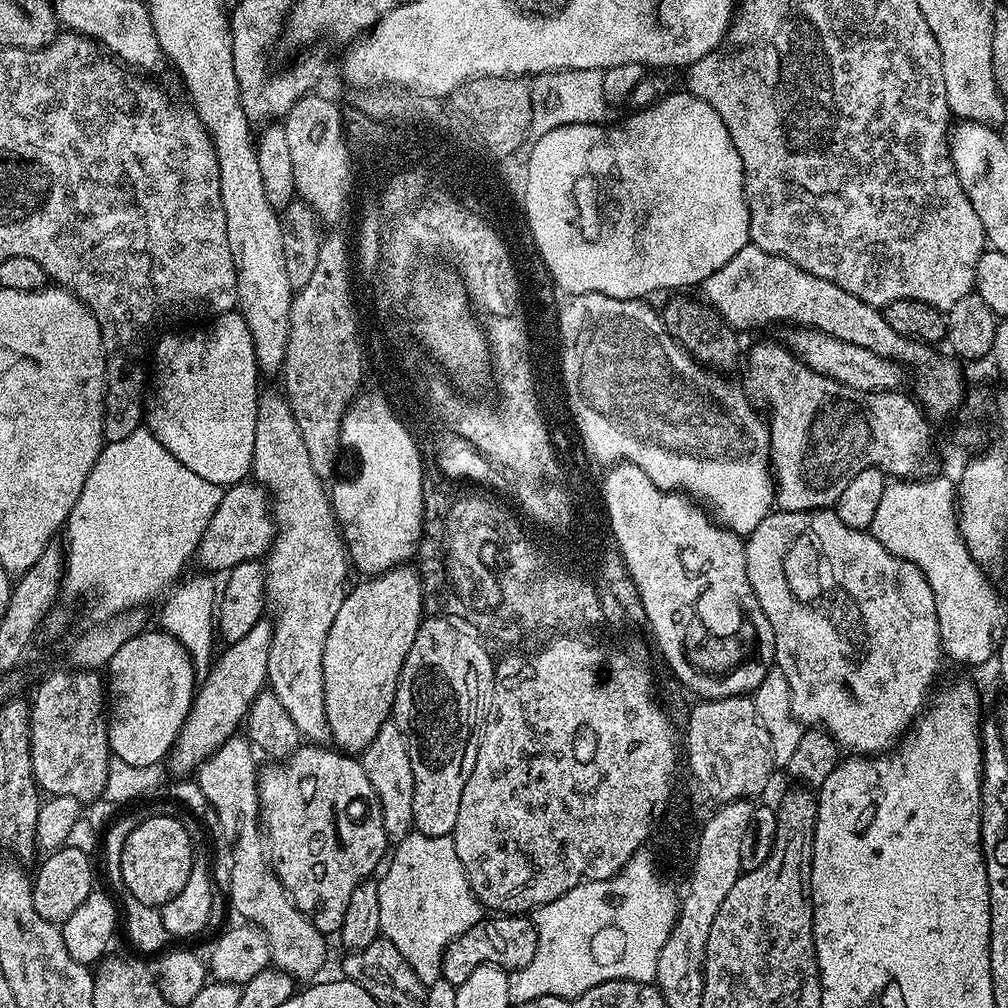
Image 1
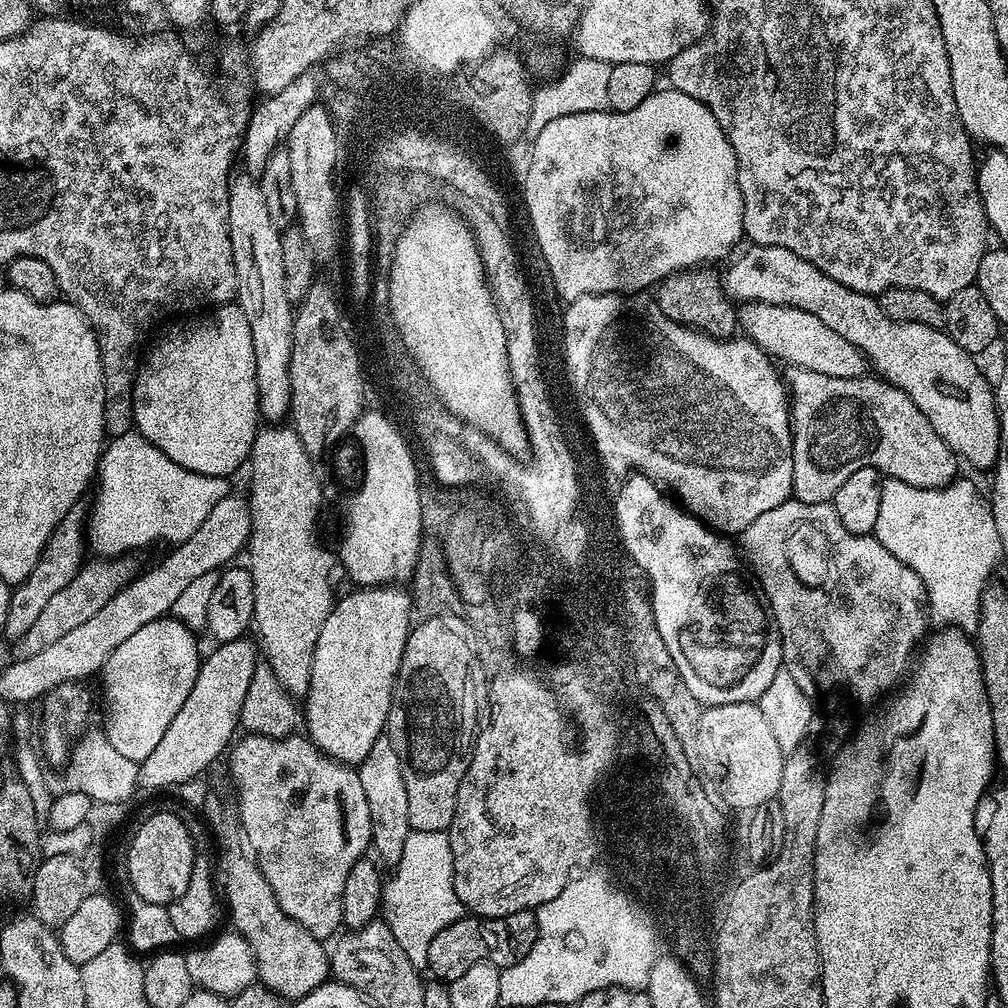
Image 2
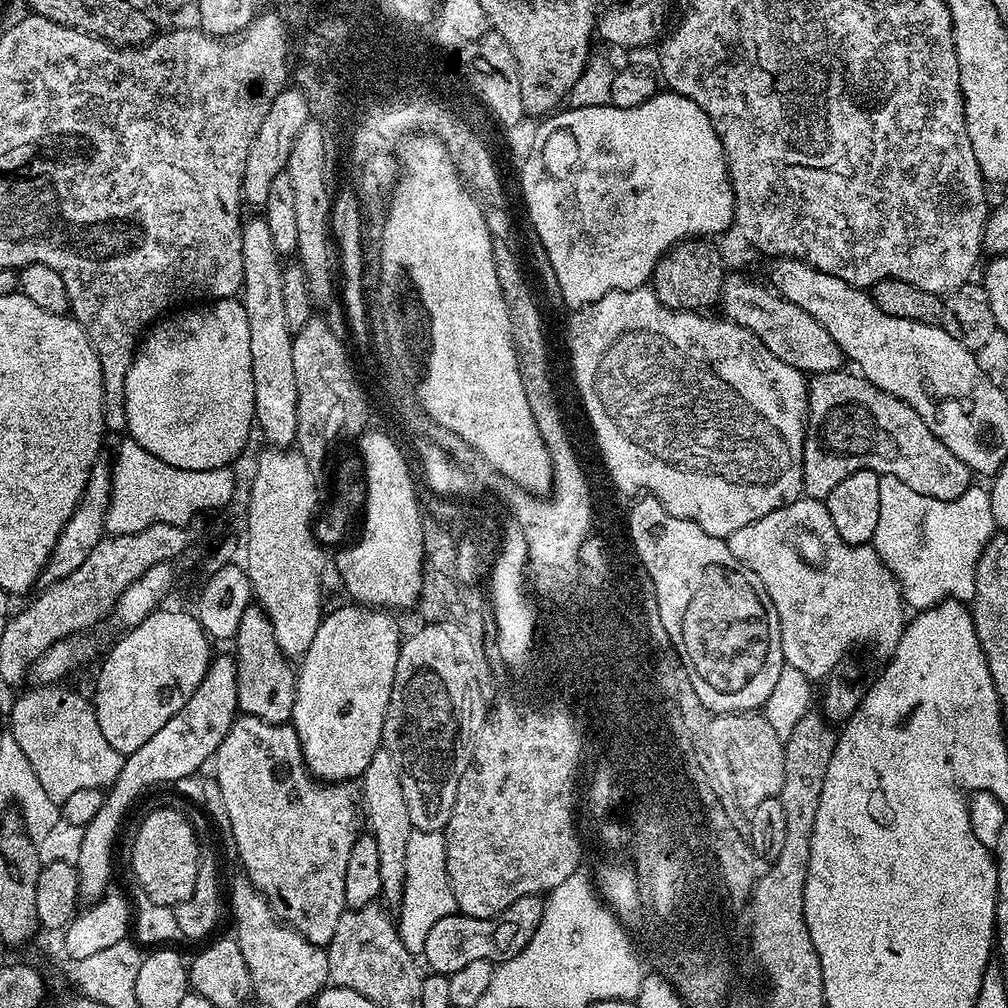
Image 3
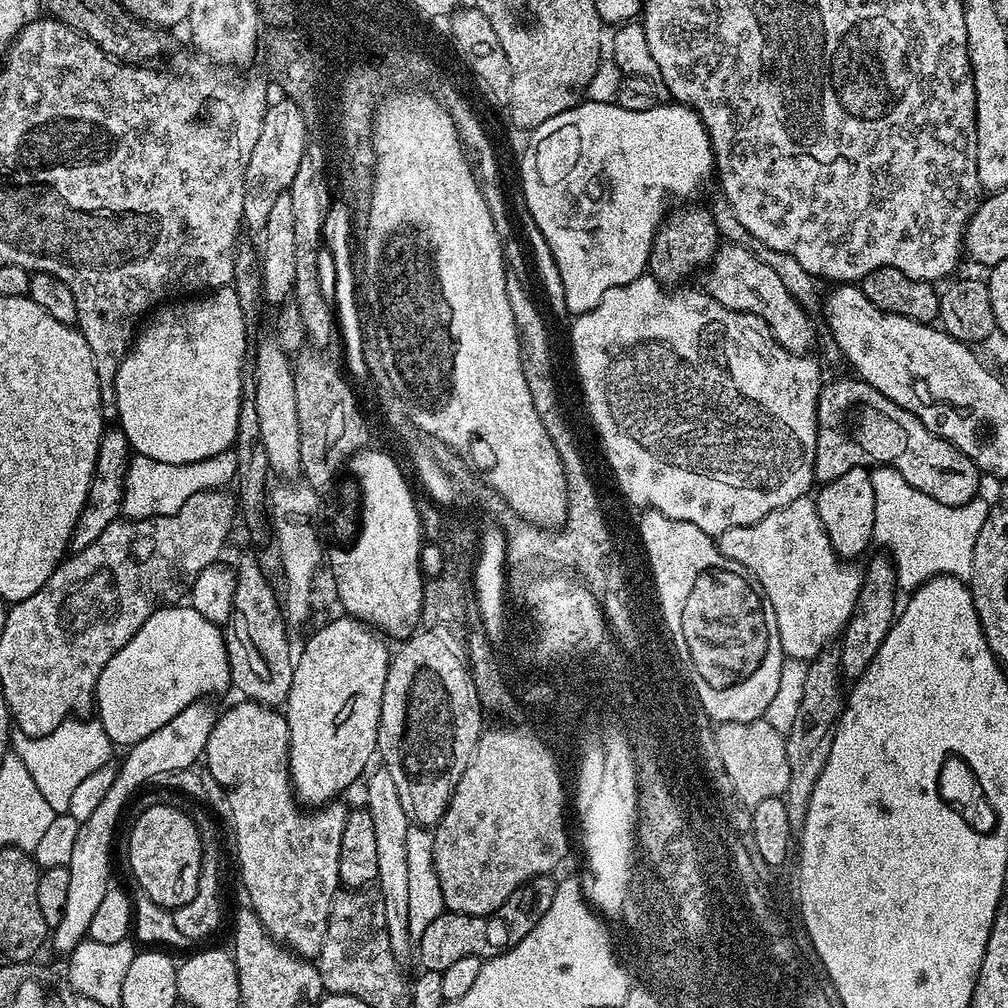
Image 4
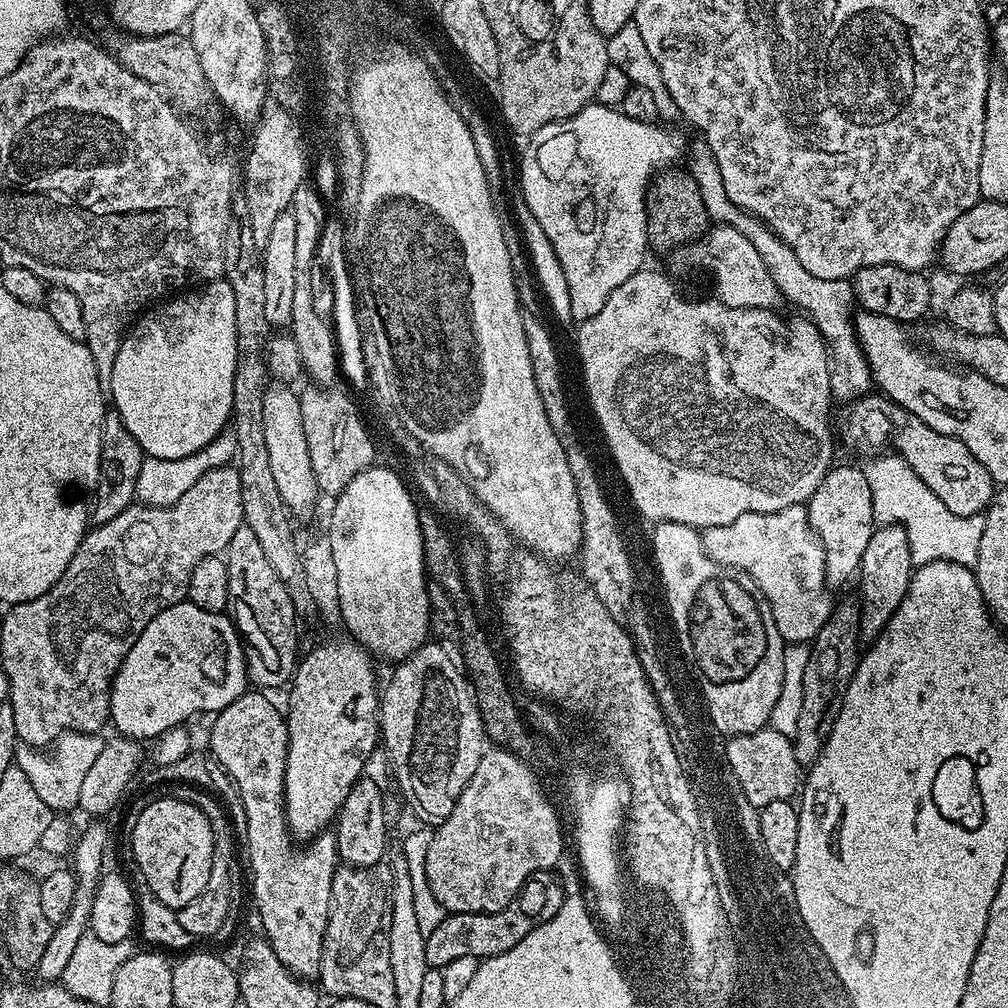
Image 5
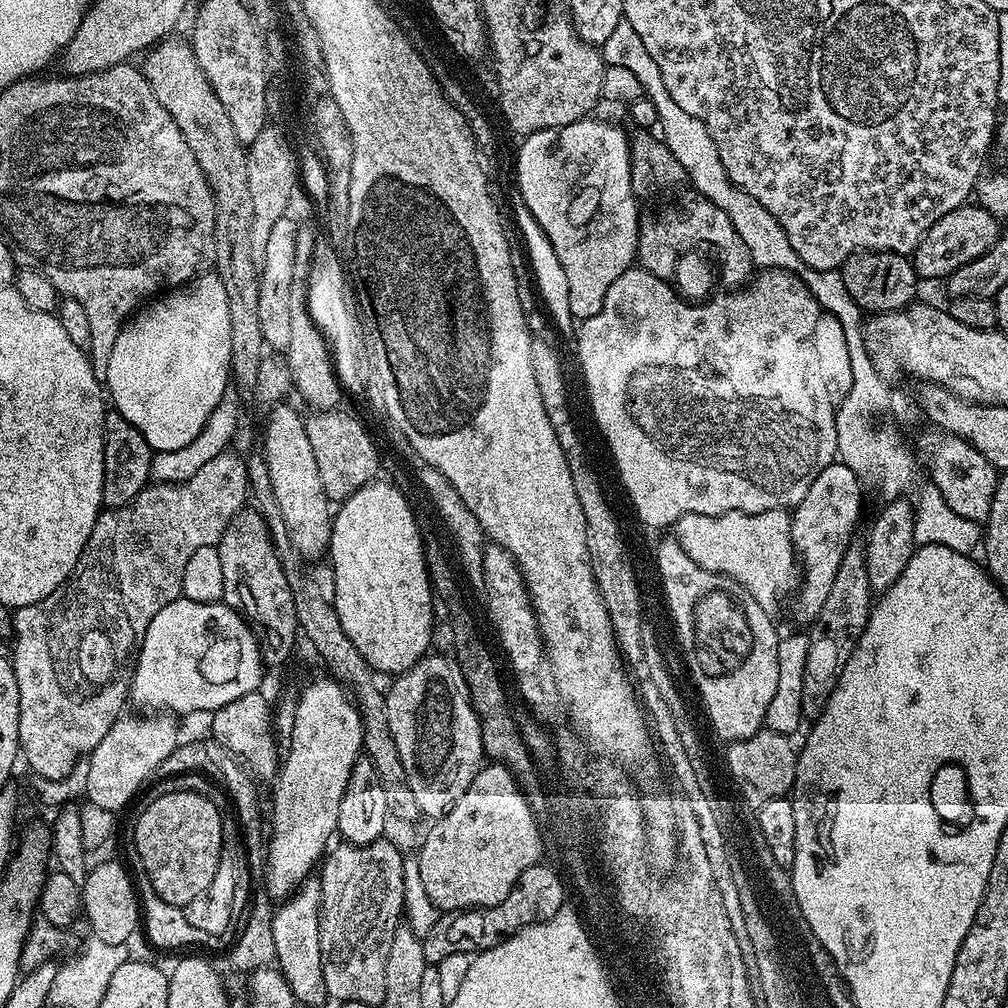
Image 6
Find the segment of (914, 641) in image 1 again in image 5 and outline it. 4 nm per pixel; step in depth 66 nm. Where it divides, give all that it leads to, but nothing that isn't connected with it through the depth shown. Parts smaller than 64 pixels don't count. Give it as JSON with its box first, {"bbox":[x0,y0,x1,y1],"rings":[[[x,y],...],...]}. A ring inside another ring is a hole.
{"bbox":[700,505,834,644],"rings":[[[805,505],[786,506],[781,512],[742,514],[726,526],[703,529],[700,544],[714,562],[740,568],[754,578],[774,614],[780,637],[788,644],[808,644],[830,618],[834,599],[826,587],[826,553],[810,526]]]}

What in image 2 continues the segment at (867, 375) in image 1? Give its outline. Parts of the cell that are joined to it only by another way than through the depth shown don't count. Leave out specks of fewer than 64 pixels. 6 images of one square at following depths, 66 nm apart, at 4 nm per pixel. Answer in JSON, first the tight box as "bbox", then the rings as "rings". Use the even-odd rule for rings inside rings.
{"bbox":[738,304,866,380],"rings":[[[745,304],[739,309],[738,324],[747,339],[756,343],[773,361],[781,365],[789,364],[789,369],[826,374],[830,378],[843,380],[858,380],[865,375],[866,361],[860,349],[846,342],[842,334],[834,334],[834,330],[814,318],[814,314],[806,314],[801,308],[786,308],[777,304]]]}

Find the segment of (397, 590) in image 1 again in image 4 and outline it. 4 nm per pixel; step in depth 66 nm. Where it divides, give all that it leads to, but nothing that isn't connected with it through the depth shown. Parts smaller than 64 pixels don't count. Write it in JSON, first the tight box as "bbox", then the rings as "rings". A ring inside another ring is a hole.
{"bbox":[286,614,390,806],"rings":[[[340,614],[337,620],[324,624],[304,644],[304,649],[299,649],[295,657],[292,669],[294,678],[290,682],[290,694],[286,701],[286,715],[288,718],[288,769],[292,771],[292,787],[296,799],[304,806],[323,806],[331,804],[340,796],[356,779],[363,777],[369,771],[372,756],[377,755],[376,739],[378,738],[378,722],[382,714],[382,690],[386,686],[386,674],[388,673],[388,661],[390,659],[390,648],[387,648],[385,637],[379,631],[373,630],[362,620],[353,619],[347,614]]]}

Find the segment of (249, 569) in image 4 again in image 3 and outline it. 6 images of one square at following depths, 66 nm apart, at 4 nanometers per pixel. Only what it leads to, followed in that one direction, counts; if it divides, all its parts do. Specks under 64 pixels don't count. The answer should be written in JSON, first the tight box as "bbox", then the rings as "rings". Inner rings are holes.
{"bbox":[234,606,296,723],"rings":[[[249,606],[245,609],[234,640],[235,643],[240,643],[238,660],[242,665],[236,669],[238,682],[236,703],[239,711],[245,716],[262,718],[262,722],[289,723],[292,719],[296,697],[296,672],[288,669],[289,657],[283,656],[280,652],[278,642],[274,638],[274,630],[263,608]]]}

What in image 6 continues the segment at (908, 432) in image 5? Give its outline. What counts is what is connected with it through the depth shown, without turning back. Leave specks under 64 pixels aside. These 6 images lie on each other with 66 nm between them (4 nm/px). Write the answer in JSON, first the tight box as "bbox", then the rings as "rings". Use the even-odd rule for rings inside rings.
{"bbox":[920,430,998,522],"rings":[[[931,430],[920,440],[924,451],[924,460],[928,463],[928,472],[932,485],[946,498],[946,506],[954,514],[977,522],[987,521],[990,514],[990,502],[994,502],[994,490],[998,479],[998,470],[974,445],[943,430]]]}

